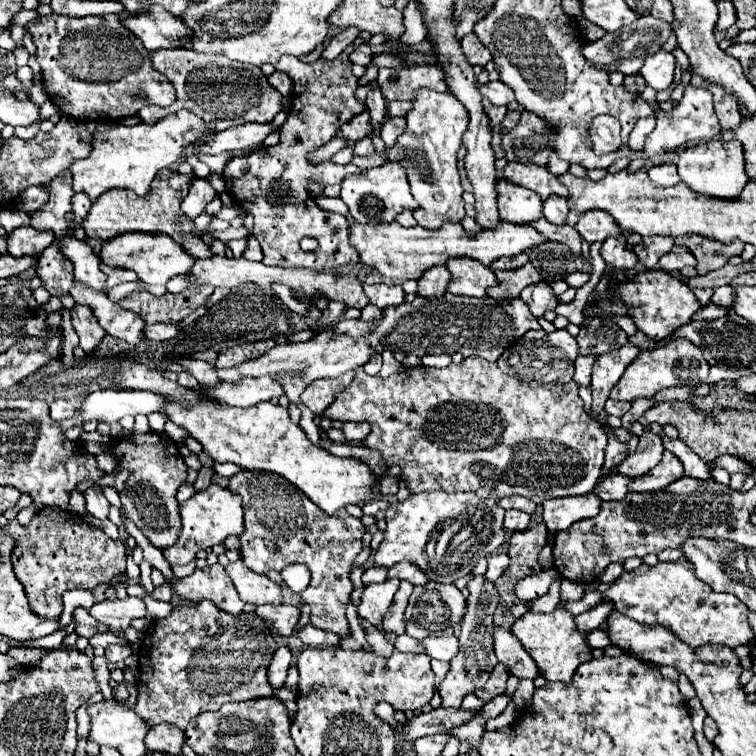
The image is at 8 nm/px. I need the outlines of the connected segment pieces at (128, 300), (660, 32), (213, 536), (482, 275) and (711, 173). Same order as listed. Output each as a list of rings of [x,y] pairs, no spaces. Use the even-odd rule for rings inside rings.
[[[191,286],[179,294],[153,296],[149,292],[131,292],[119,306],[137,312],[147,324],[157,322],[179,322],[189,316],[195,308],[205,304],[213,294],[213,286]]]
[[[641,16],[637,22],[633,22],[629,26],[623,26],[621,30],[607,32],[601,40],[587,42],[585,48],[583,48],[583,56],[589,62],[593,62],[593,66],[597,66],[597,68],[621,70],[621,72],[625,72],[629,76],[629,74],[639,72],[641,62],[649,54],[655,54],[655,52],[659,52],[663,48],[663,44],[671,36],[671,32],[673,32],[673,28],[671,28],[669,22],[659,20],[659,18],[653,18],[653,16]]]
[[[211,484],[207,490],[195,492],[195,496],[191,496],[181,504],[181,522],[183,522],[183,528],[181,528],[179,540],[171,548],[163,550],[163,556],[171,566],[189,564],[191,560],[195,560],[199,550],[221,544],[227,536],[239,536],[243,532],[241,498],[227,488]]]
[[[449,258],[447,270],[451,272],[451,280],[447,292],[457,296],[477,296],[483,298],[489,286],[495,286],[495,274],[491,268],[481,266],[481,262],[473,262],[473,258]]]
[[[709,140],[707,144],[685,148],[679,154],[679,176],[681,180],[699,194],[715,196],[715,198],[737,198],[747,184],[745,174],[745,158],[743,158],[743,146],[737,140]]]

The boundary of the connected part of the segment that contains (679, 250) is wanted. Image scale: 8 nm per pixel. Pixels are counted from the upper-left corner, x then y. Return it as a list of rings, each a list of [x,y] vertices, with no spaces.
[[[675,246],[669,254],[661,256],[659,260],[659,268],[667,272],[675,272],[675,270],[681,270],[683,266],[695,266],[695,264],[697,264],[695,256],[685,246]]]

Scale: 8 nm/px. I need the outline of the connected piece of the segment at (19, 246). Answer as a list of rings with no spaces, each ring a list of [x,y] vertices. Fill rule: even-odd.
[[[21,226],[9,234],[7,248],[9,248],[9,254],[15,258],[39,256],[53,240],[55,238],[53,238],[53,234],[49,234],[49,230],[41,232],[41,230],[35,230],[31,226]]]

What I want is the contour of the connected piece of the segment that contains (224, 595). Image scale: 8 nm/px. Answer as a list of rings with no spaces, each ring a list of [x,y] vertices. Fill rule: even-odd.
[[[221,564],[205,566],[201,570],[197,568],[191,576],[175,578],[173,590],[189,606],[201,600],[211,600],[227,614],[239,614],[243,610],[243,602]]]

